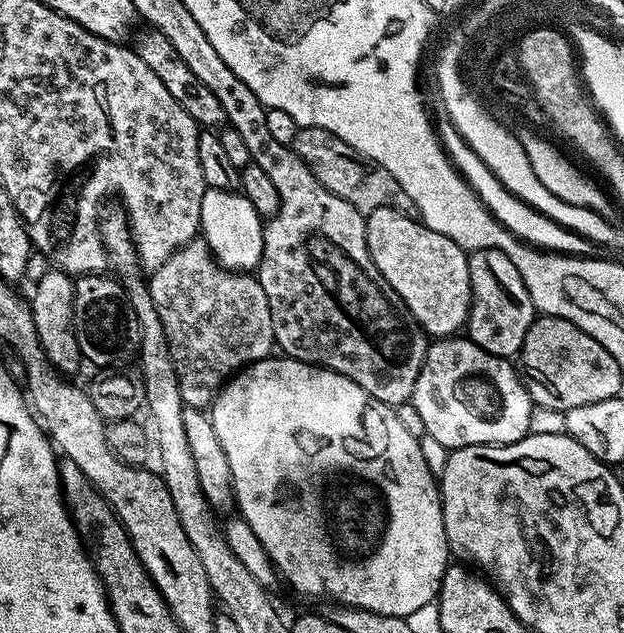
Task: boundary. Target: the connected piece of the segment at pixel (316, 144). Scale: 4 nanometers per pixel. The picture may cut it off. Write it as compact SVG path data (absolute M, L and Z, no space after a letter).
M300 128L293 147L305 166L313 170L313 178L317 178L325 190L337 194L337 198L345 198L345 202L349 202L349 206L359 212L366 214L378 208L395 208L408 214L415 212L415 204L409 194L401 190L401 182L397 182L397 178L393 178L385 166L365 158L365 154L353 150L349 142L341 142L337 134L320 128Z

